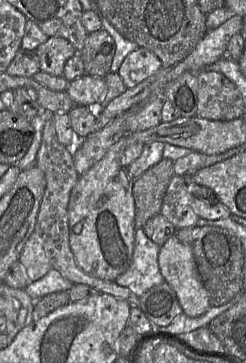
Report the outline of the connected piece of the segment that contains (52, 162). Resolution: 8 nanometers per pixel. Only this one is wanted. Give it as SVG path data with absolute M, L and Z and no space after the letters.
M42 110L45 125L42 133L42 141L37 153L35 165L39 167L45 175L46 187L37 215L34 233L41 239L46 255L51 266L57 270L61 276L73 284L83 284L92 289L124 299L133 306L138 306L138 297L126 287L117 285L114 281L99 279L86 274L76 263L74 255L69 245L69 225L68 225L68 203L73 187L76 185L79 174L76 171L73 156L74 145L67 148L62 145L56 135L53 114L50 111Z

